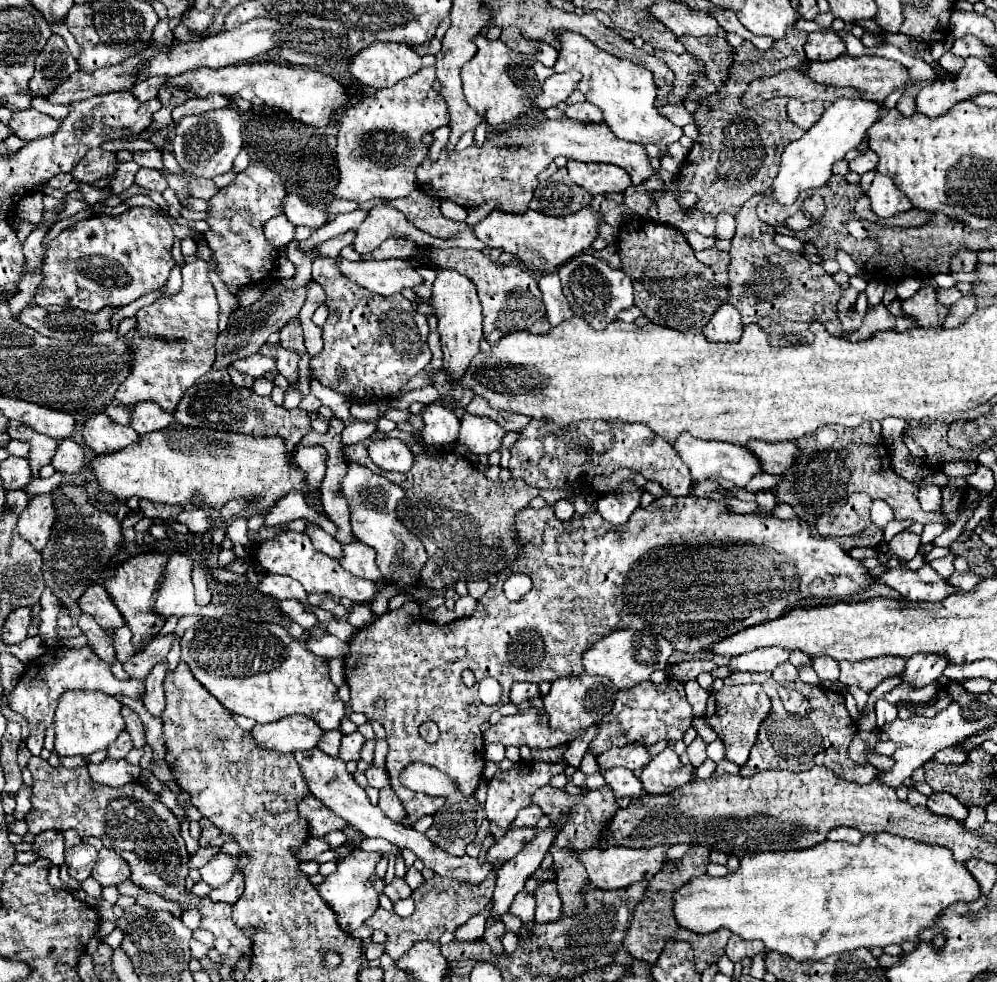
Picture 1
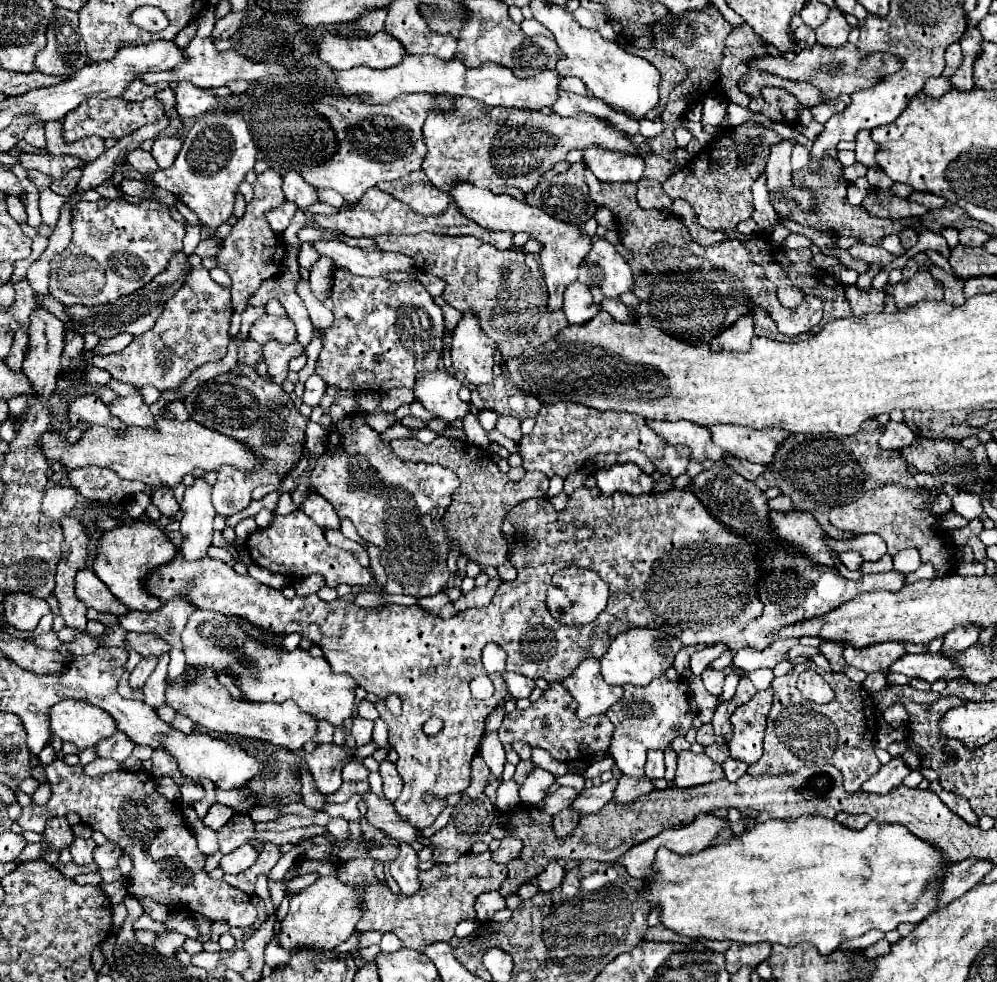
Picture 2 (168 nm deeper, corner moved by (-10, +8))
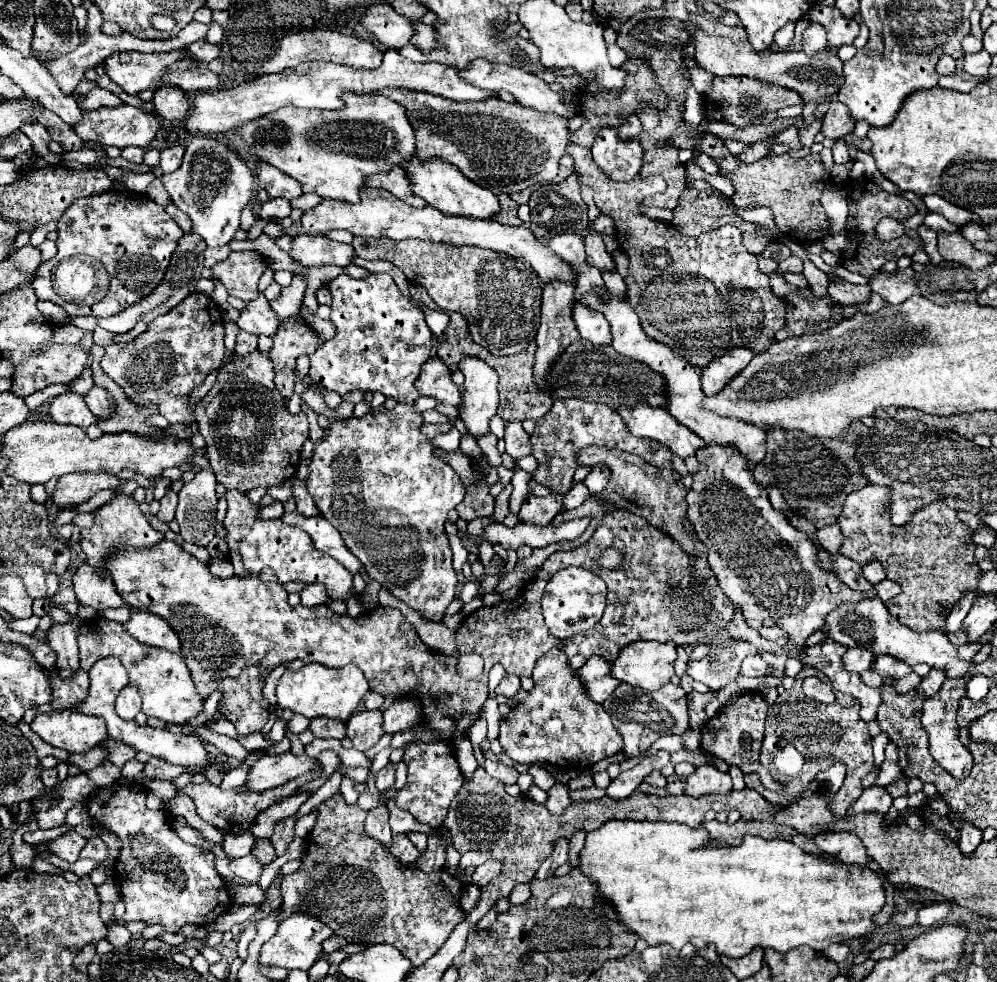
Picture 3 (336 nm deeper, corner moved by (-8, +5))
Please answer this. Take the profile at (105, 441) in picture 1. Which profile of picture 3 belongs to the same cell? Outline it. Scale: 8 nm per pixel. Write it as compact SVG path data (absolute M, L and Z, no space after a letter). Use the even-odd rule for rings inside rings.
M66 392L66 394L60 394L60 396L52 398L48 414L58 424L74 424L74 426L80 426L84 430L98 420L88 410L88 406L84 404L82 396L76 394L76 392Z

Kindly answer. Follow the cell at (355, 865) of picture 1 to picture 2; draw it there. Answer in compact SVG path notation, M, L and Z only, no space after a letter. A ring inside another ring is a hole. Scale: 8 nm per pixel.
M336 873L320 877L310 887L296 893L290 901L290 911L286 919L282 921L280 929L280 945L286 951L300 949L300 947L312 947L312 949L334 949L340 943L344 943L356 929L356 923L360 919L360 887L356 885L344 885Z

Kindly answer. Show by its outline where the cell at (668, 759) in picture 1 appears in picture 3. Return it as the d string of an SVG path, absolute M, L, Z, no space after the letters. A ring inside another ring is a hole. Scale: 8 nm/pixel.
M702 764L686 778L686 794L700 798L706 794L728 794L732 792L732 780L728 774L716 770L710 764Z

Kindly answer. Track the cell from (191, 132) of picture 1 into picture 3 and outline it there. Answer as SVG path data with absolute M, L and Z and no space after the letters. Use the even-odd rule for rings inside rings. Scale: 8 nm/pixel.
M196 136L186 148L182 166L172 174L162 174L162 182L172 202L190 216L192 230L200 234L208 246L222 246L234 238L242 208L252 198L254 184L246 162L226 144L210 136Z

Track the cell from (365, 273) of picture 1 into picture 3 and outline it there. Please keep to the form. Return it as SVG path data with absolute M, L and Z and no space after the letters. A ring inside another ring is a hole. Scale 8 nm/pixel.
M298 234L292 238L292 248L288 252L296 262L304 266L320 266L320 264L336 264L348 266L352 264L354 248L350 244L340 244L324 234Z

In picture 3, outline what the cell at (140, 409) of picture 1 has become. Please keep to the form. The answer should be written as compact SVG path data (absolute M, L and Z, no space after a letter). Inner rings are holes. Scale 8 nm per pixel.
M92 386L92 390L88 394L84 394L86 406L90 408L90 412L94 412L94 416L98 418L106 418L110 416L110 402L108 402L108 394L102 386Z

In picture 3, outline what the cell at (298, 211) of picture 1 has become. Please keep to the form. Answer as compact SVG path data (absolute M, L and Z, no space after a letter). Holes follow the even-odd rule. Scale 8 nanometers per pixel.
M258 162L258 186L264 188L270 198L280 196L280 198L292 200L302 194L302 188L294 178L286 176L282 170L266 162Z

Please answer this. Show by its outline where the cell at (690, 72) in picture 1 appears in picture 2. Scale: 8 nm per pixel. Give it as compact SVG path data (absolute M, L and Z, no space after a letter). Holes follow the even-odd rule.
M626 45L624 49L628 53L632 53L632 55L638 55L642 59L648 59L662 73L662 81L660 81L660 103L648 113L648 119L654 119L654 117L658 117L664 111L670 91L680 81L684 81L684 77L688 75L688 67L684 63L676 61L676 57L668 57L668 53L662 53L662 49L654 49L654 47L652 49L638 49L634 45Z

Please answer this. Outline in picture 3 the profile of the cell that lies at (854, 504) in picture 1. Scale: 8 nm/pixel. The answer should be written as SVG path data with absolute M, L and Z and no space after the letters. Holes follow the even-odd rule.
M868 484L846 498L838 518L838 526L844 536L840 554L848 556L860 566L874 560L880 562L886 578L902 586L902 592L888 600L888 610L894 618L898 618L898 622L914 632L944 632L952 644L970 644L966 632L946 632L946 616L942 616L942 608L954 608L954 604L966 592L978 590L980 566L974 560L974 530L958 518L956 510L942 502L928 504L926 510L922 508L914 514L908 526L898 528L890 522L890 514L886 512L888 496L888 488Z

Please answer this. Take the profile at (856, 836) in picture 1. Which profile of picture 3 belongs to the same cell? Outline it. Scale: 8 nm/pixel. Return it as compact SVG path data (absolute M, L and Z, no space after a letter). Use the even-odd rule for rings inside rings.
M820 832L814 836L814 842L822 852L836 856L844 864L858 864L860 868L866 868L868 864L864 844L850 832Z

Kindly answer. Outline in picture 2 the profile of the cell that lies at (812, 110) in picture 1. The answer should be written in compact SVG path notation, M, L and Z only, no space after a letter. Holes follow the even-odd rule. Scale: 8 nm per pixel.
M836 99L836 101L826 101L826 103L814 105L814 107L810 109L810 113L812 113L812 117L814 117L818 123L826 123L834 113L840 113L844 107L846 107L846 103L840 101L840 99Z

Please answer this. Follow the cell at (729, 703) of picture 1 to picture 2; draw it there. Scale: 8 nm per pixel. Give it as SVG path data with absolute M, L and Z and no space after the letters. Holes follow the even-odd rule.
M772 689L758 691L748 703L740 705L730 721L734 727L734 735L728 743L730 757L754 763L762 755L762 737L766 729L766 717L772 705Z

